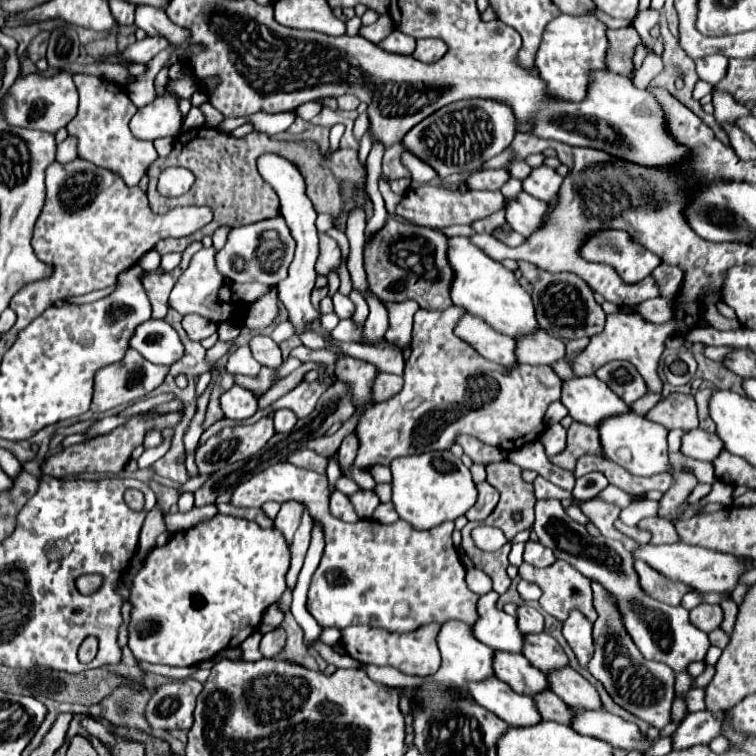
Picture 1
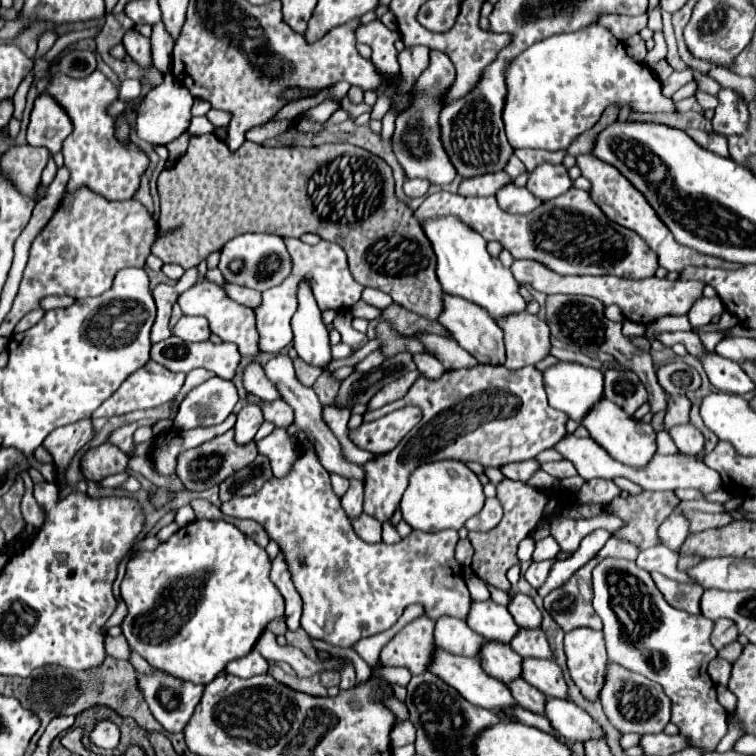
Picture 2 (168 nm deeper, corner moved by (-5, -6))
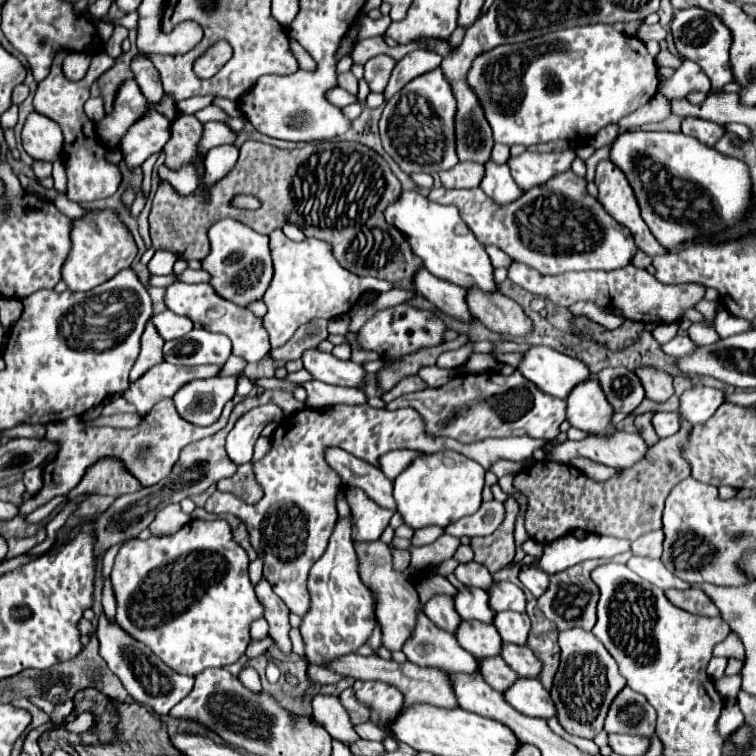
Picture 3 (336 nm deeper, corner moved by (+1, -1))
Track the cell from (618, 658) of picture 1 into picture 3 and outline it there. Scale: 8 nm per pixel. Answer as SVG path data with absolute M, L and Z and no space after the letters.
M626 687L610 705L606 717L606 733L628 733L652 739L656 725L654 707L630 687Z

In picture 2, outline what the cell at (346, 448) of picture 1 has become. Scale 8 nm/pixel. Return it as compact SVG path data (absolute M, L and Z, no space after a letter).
M350 480L348 492L342 496L342 506L350 518L362 514L362 500L364 500L364 482Z

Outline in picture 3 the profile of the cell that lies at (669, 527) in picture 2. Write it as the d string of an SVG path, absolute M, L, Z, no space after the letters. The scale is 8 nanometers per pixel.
M652 531L652 533L642 535L640 539L636 539L630 545L630 551L632 551L632 555L658 559L662 555L662 539L664 539L664 533L662 531Z

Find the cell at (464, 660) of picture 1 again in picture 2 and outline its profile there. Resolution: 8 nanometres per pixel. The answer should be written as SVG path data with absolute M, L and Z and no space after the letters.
M442 616L436 620L434 640L438 648L444 648L446 652L452 652L456 656L470 656L470 658L478 658L480 648L484 644L482 636L472 632L472 628L468 628L464 620L450 616Z

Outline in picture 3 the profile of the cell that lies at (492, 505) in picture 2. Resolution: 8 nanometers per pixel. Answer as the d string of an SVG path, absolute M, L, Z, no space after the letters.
M484 501L482 507L468 517L462 517L454 523L450 523L444 531L454 537L484 537L498 529L498 525L504 519L504 503L500 501Z

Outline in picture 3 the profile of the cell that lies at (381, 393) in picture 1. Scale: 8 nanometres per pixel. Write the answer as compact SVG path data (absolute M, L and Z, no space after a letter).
M418 375L404 377L394 389L390 389L388 393L384 393L382 399L384 399L386 403L390 403L390 401L394 401L396 397L400 397L400 395L404 395L404 393L414 393L414 391L420 391L420 389L426 389L426 387L428 387L428 385L422 383L422 379L418 379Z

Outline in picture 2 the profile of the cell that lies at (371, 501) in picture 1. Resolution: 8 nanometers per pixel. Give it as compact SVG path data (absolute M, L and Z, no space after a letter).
M478 364L472 368L458 368L458 370L448 370L444 376L436 380L424 378L424 374L418 376L418 380L412 384L412 388L406 392L404 398L382 406L380 410L372 410L364 414L364 420L378 420L380 416L390 414L392 410L404 408L406 404L418 406L422 410L422 420L404 436L404 440L386 454L374 456L374 460L364 464L366 472L365 492L363 501L363 512L368 516L384 522L390 518L408 486L408 476L414 472L424 462L434 462L434 460L474 460L480 462L482 466L504 466L510 462L522 462L534 458L538 452L552 448L564 434L566 434L566 420L568 416L560 410L554 410L548 404L546 398L546 388L544 388L544 376L538 368L534 366L524 366L520 370L508 370L506 366L488 366L488 364Z

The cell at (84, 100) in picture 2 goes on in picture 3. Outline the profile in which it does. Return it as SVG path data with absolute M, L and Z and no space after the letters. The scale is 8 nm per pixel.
M60 51L50 67L50 73L44 81L38 83L36 95L34 95L34 109L40 115L46 115L48 119L54 119L54 123L60 125L62 133L64 133L64 159L66 159L66 173L68 173L68 199L76 201L76 203L88 203L88 201L96 201L96 199L104 199L110 197L118 191L120 185L120 169L118 165L112 165L106 161L106 147L102 145L102 141L98 139L96 131L94 131L94 123L84 115L84 103L90 95L90 85L106 71L114 65L114 59L102 51L98 55L94 55L92 65L86 73L84 79L80 81L70 81L64 77L62 73L62 62L67 51Z

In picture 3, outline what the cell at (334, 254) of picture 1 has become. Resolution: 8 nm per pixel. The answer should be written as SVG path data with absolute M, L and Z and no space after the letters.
M282 229L270 233L270 251L274 261L274 279L264 295L268 313L264 315L264 327L270 335L272 347L282 347L294 331L312 321L314 317L334 319L352 309L360 295L368 291L384 293L394 289L394 283L374 277L358 277L346 271L332 255L332 247L320 239L304 239L300 243L290 241Z

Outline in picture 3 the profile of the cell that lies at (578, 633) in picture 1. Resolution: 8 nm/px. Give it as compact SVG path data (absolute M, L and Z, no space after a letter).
M568 629L558 635L560 645L560 667L554 677L554 687L550 689L550 697L558 711L560 725L578 737L592 739L604 729L606 711L614 701L614 695L626 687L626 679L618 673L618 665L608 655L604 645L588 631Z

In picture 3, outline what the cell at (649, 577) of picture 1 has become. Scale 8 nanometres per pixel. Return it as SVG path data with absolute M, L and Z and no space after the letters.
M688 589L688 591L666 591L666 597L670 599L672 605L686 609L688 613L696 613L696 615L706 615L706 617L718 617L720 611L718 607L714 607L712 599L700 591L700 589Z

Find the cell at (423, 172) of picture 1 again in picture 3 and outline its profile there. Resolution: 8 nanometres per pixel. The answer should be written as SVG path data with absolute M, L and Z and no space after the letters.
M434 69L414 81L410 81L402 91L398 91L392 99L386 101L386 107L380 117L380 137L384 151L400 165L404 173L438 173L450 169L458 163L456 147L454 147L454 115L456 115L456 99L452 89L442 75L442 69Z

